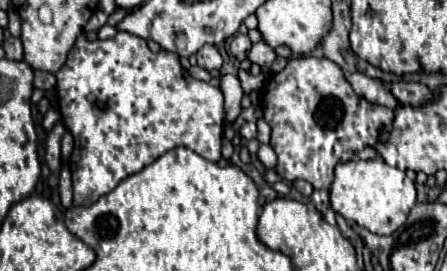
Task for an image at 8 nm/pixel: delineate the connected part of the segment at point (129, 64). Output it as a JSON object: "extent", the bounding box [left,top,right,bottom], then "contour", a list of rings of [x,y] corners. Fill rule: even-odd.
{"extent":[57,32,225,206],"contour":[[[119,32],[117,36],[109,38],[109,40],[93,40],[89,42],[83,34],[77,38],[77,44],[71,48],[69,52],[69,58],[65,62],[65,66],[57,72],[57,94],[59,94],[59,112],[61,112],[61,118],[63,118],[63,124],[65,128],[73,134],[73,142],[75,142],[75,148],[71,152],[71,172],[73,172],[73,206],[91,206],[99,200],[99,196],[111,192],[123,178],[139,172],[141,168],[145,168],[147,164],[151,164],[153,160],[157,160],[161,154],[165,154],[167,150],[171,148],[177,148],[177,146],[185,146],[185,148],[191,148],[193,152],[197,152],[199,156],[211,160],[211,162],[219,162],[221,160],[221,138],[223,138],[223,118],[225,118],[225,110],[223,110],[223,100],[221,100],[221,90],[207,84],[207,82],[201,82],[201,80],[195,80],[193,76],[185,74],[185,70],[181,68],[179,64],[179,56],[173,54],[173,52],[151,52],[149,46],[145,44],[143,38],[139,36],[133,36],[129,32]]]}

